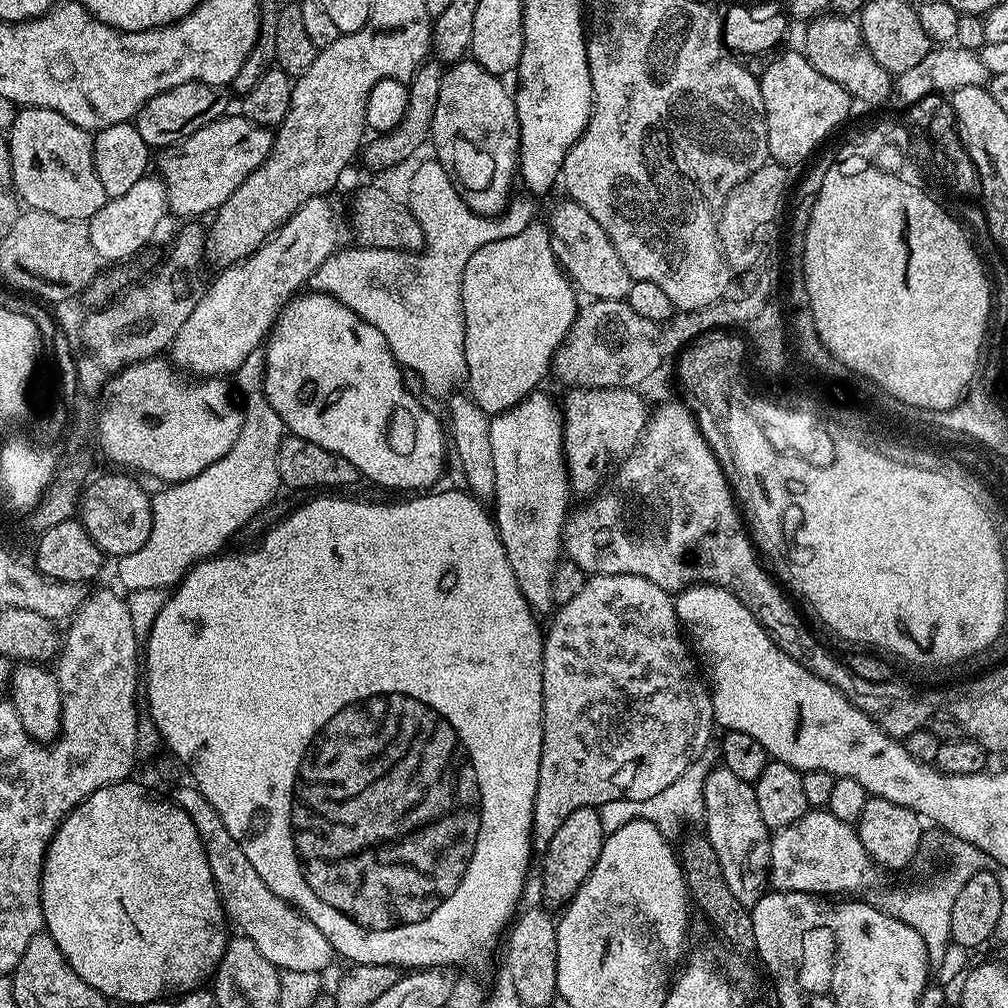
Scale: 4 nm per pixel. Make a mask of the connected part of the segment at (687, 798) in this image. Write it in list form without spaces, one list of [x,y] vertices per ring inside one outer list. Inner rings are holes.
[[[708,754],[701,756],[678,779],[670,782],[670,786],[666,786],[666,790],[662,790],[662,794],[654,794],[654,798],[646,798],[642,802],[615,800],[599,805],[598,811],[602,818],[604,833],[618,830],[618,826],[626,826],[626,822],[631,820],[649,820],[651,824],[658,826],[658,830],[663,836],[676,838],[689,826],[699,825],[704,819],[704,780],[714,767],[714,760],[712,761],[710,757],[711,755]]]

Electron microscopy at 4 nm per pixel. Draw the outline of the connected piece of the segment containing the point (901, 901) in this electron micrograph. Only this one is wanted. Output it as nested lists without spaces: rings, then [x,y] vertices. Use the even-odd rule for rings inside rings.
[[[951,839],[946,848],[948,860],[952,863],[944,872],[944,876],[936,877],[928,886],[916,886],[906,890],[896,890],[890,893],[884,901],[881,901],[881,908],[890,913],[892,917],[906,922],[912,929],[918,930],[918,934],[924,940],[927,948],[928,961],[931,965],[940,966],[945,956],[946,948],[951,942],[950,912],[954,906],[954,900],[958,896],[966,882],[974,874],[983,871],[988,864],[984,852],[974,847],[972,843],[964,840]]]

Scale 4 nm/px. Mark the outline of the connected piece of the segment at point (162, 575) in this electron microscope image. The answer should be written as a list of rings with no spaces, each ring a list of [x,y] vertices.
[[[263,351],[251,352],[246,362],[242,362],[242,366],[238,366],[234,374],[237,388],[235,391],[238,396],[238,391],[240,391],[239,399],[242,401],[240,433],[234,446],[230,446],[230,450],[222,458],[218,458],[218,462],[206,466],[202,474],[184,480],[180,484],[161,487],[161,492],[151,497],[152,525],[146,544],[142,546],[142,550],[129,556],[119,557],[115,561],[116,576],[120,579],[121,589],[129,588],[132,592],[152,592],[155,588],[169,587],[168,589],[171,589],[183,580],[192,565],[217,555],[225,547],[223,544],[243,524],[250,523],[275,498],[276,491],[281,491],[282,485],[278,474],[278,446],[282,446],[286,429],[282,418],[278,418],[278,410],[274,410],[274,406],[270,406],[270,402],[264,396],[265,378],[266,366]]]

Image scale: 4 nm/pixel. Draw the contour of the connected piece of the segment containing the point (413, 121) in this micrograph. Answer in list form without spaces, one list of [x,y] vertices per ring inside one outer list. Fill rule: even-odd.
[[[425,62],[417,72],[407,81],[408,86],[408,109],[398,122],[398,126],[391,132],[377,135],[376,140],[369,139],[362,148],[362,160],[372,172],[384,172],[387,168],[396,168],[404,164],[423,144],[429,143],[434,122],[434,110],[438,106],[438,90],[442,86],[442,77],[445,69],[436,62]],[[372,140],[372,141],[371,141]]]

